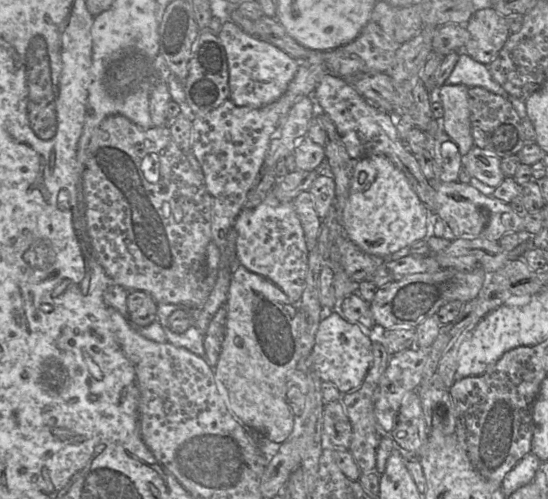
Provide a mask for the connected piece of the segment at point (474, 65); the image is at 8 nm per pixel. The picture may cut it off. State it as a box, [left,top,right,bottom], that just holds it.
[445,53,527,121]

